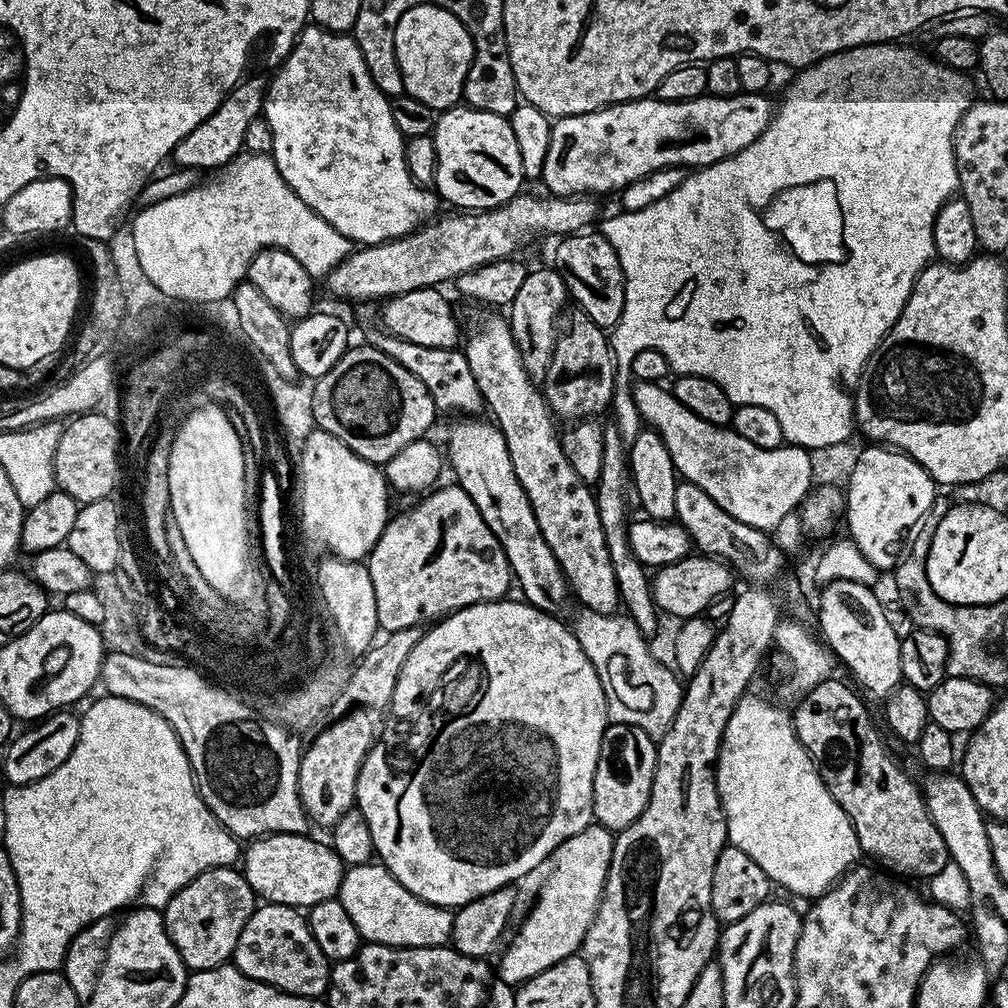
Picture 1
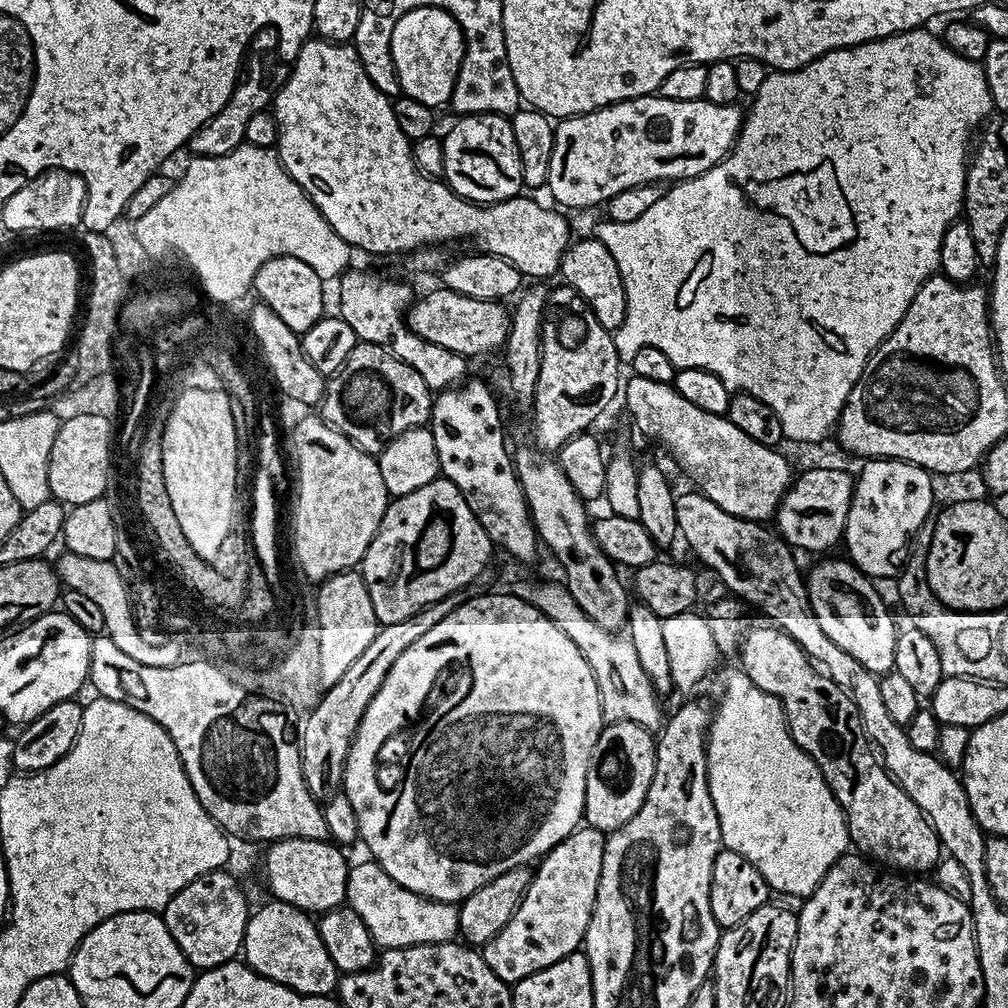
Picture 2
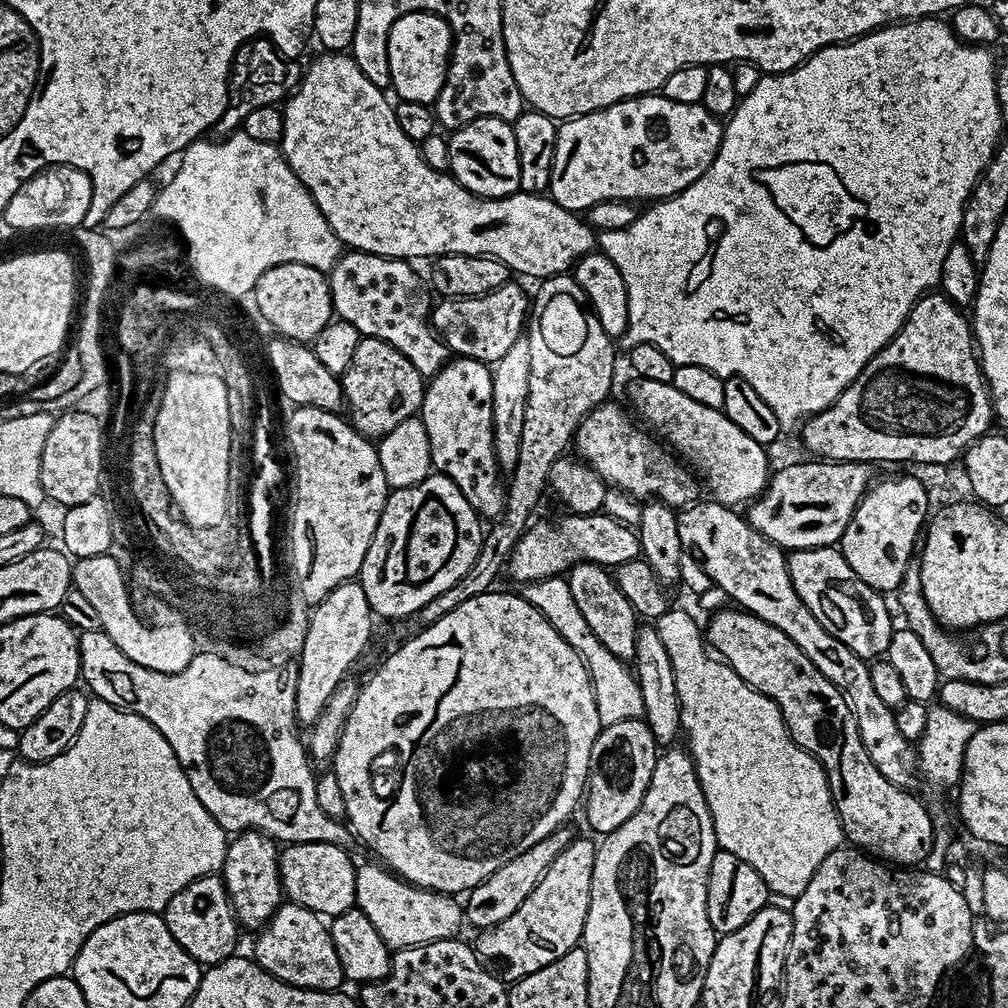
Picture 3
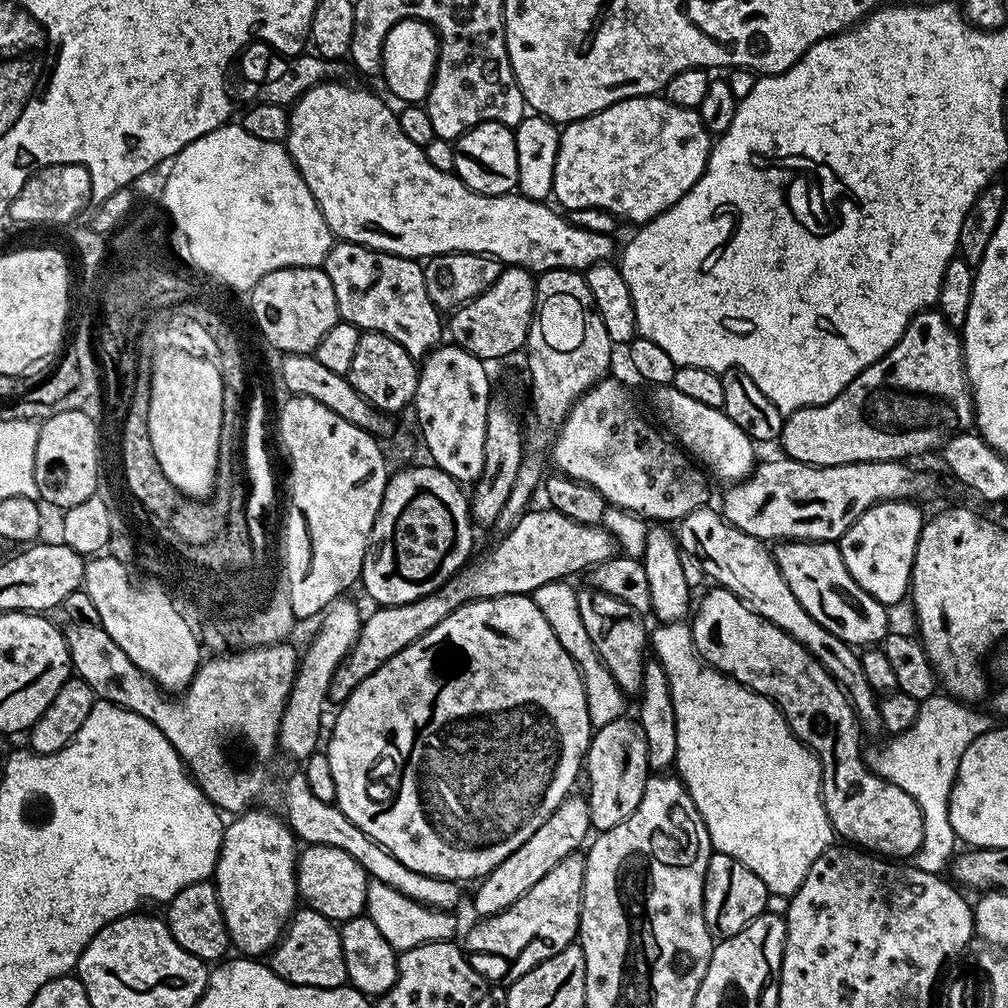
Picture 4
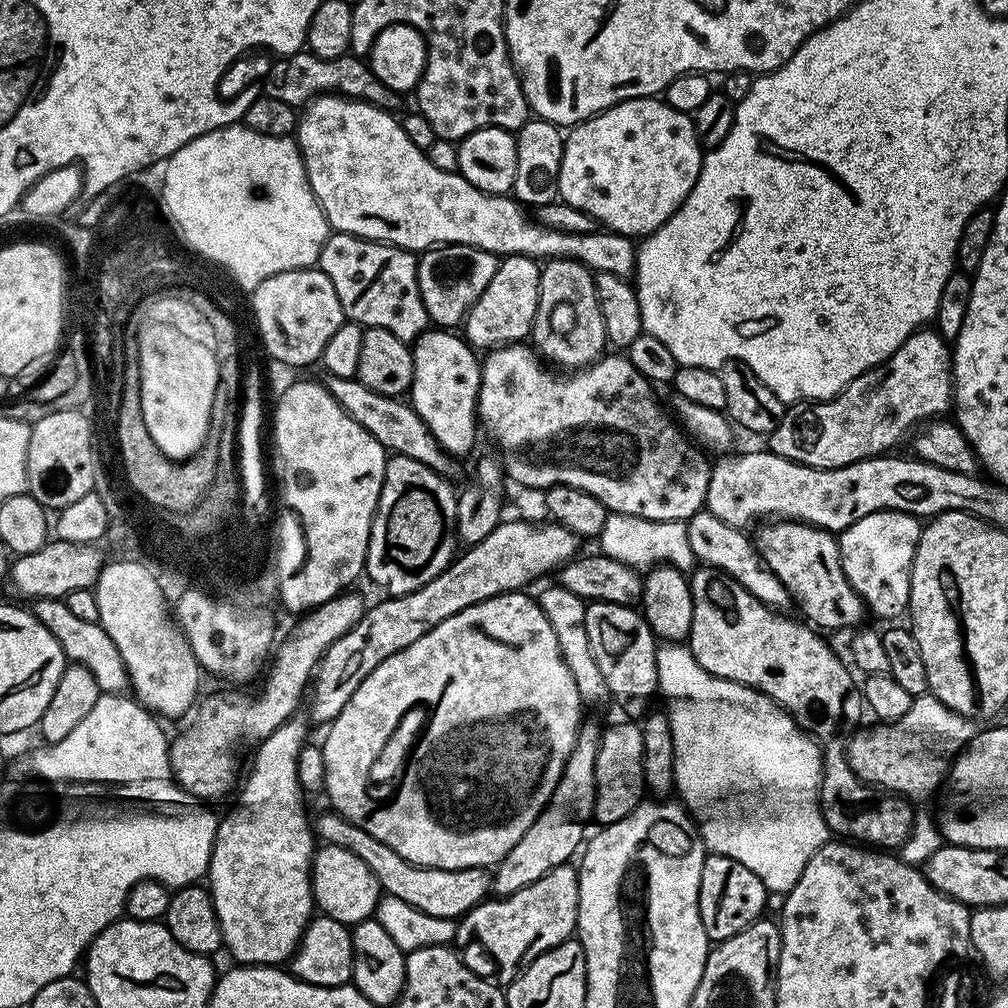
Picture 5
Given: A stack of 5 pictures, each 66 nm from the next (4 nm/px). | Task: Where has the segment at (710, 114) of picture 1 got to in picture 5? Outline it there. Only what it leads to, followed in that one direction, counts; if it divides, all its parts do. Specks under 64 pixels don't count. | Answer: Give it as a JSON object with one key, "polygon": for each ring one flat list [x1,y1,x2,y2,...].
{"polygon":[[660,98,623,100,621,104,607,108,606,111,599,112,596,116,591,116,589,120,583,120,581,124,575,125,575,127,567,133,564,141,564,153,562,154,559,199,570,206,578,206,578,210,588,212,596,219,597,225,603,226,609,232,617,232,623,236,631,236,633,238,643,238,650,235,654,230,658,230,680,209,682,202,688,197,690,190,694,186,694,182,698,178,701,163,702,149,696,137,694,122,689,113,674,110,668,103]]}

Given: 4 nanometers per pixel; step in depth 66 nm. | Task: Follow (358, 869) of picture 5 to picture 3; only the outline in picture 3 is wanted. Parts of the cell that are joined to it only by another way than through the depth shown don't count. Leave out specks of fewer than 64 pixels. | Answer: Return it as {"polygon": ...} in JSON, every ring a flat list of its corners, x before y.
{"polygon":[[326,842,290,844,280,852,280,887,291,903,306,906,325,918,356,907,356,869,347,847]]}

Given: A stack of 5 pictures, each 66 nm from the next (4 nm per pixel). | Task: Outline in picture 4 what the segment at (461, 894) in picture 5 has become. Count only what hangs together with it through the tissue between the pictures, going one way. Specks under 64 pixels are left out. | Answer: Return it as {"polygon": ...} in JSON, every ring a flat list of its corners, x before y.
{"polygon":[[300,774,300,776,289,778,288,785,284,788,284,808,288,811,286,823,292,829,297,841,305,845,321,844,334,846,338,850,346,850,346,854,350,854,350,858,354,858,358,866,362,866,362,870,367,872,373,881,390,886,406,894,406,898,425,904,428,908,452,910,459,902,461,885,457,881,418,874,402,866,402,862,398,862,398,858,391,856,381,844,374,842,370,834,358,830,358,826,354,826,354,822,350,822,350,818,346,818,346,814,342,814,342,810,336,807,335,803,327,804,319,798,314,798,308,785,307,775]]}

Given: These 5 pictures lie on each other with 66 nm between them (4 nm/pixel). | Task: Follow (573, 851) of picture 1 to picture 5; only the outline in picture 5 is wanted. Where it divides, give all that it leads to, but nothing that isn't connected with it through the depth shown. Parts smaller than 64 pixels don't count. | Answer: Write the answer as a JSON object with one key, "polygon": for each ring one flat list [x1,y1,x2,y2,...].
{"polygon":[[571,863,550,870,538,882,530,882,509,896,488,898,472,908,456,925,457,945,469,942,472,932,500,967,501,985,507,986,534,958,546,954,576,932,579,871]]}

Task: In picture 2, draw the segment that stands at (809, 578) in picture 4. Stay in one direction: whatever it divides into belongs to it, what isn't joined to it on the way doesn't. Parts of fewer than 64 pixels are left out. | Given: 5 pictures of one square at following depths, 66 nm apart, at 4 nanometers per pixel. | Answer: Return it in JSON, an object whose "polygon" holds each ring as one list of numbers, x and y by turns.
{"polygon":[[844,558,814,565,812,573,807,573,806,583,814,618,818,618,822,630,826,630,826,638,842,646,850,658,858,658,866,670,877,674,893,671,898,624,892,621,883,598,876,593,872,585,875,583]]}

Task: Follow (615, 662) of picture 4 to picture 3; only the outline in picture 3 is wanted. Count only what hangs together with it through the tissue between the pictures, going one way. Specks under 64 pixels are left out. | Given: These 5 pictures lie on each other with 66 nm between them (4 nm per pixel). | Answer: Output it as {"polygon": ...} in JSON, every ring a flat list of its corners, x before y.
{"polygon":[[583,563,575,564,567,573,566,579,578,611,582,618,586,618,590,630,594,630,598,642,602,642,602,646,606,646,606,650,610,650,610,654,618,659,625,662,635,661,638,617,626,594,618,590,615,575,601,565]]}

